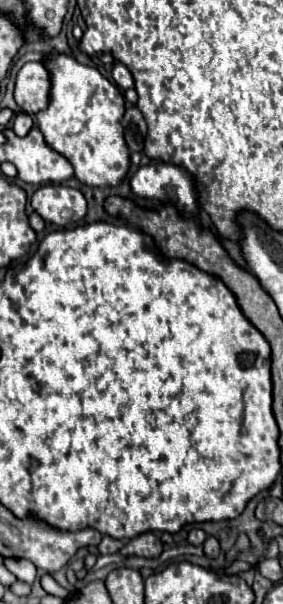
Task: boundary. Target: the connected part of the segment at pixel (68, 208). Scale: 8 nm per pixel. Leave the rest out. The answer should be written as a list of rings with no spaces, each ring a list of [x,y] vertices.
[[[62,184],[40,186],[32,194],[32,208],[46,220],[58,226],[80,222],[88,214],[86,198],[80,190]]]

